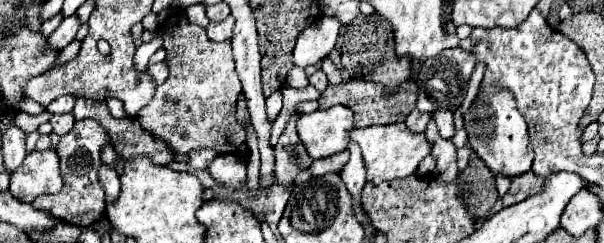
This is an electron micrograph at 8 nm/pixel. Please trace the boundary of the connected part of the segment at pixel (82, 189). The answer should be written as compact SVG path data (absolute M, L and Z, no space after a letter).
M94 119L76 121L74 129L68 135L64 135L56 147L56 153L60 157L60 173L64 181L62 191L56 195L36 197L32 205L36 209L52 213L60 221L80 225L80 227L90 227L94 221L102 219L106 203L104 203L104 189L98 183L98 167L102 163L100 149L104 143L108 143L108 135Z

